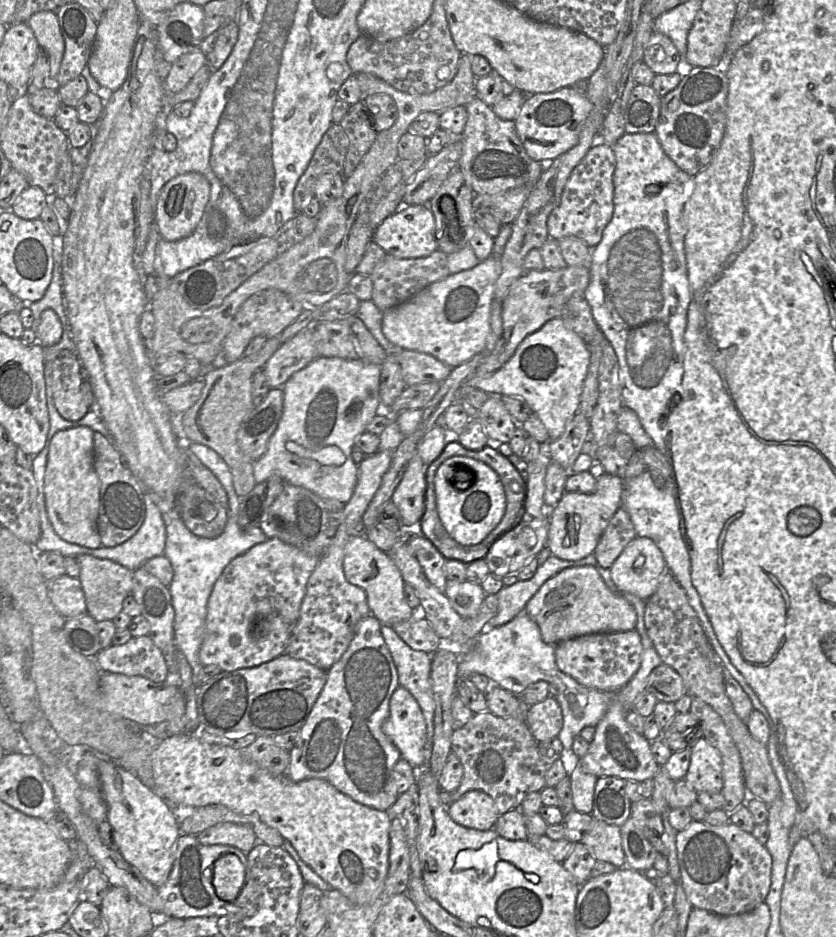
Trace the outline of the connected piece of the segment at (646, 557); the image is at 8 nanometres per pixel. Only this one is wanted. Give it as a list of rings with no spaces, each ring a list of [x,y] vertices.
[[[636,536],[610,567],[616,587],[647,601],[667,571],[661,550],[649,538]]]

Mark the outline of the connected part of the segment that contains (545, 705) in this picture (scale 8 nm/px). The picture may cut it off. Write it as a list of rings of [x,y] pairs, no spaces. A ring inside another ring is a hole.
[[[549,695],[528,707],[526,723],[538,742],[558,737],[563,727],[563,714],[556,698]]]

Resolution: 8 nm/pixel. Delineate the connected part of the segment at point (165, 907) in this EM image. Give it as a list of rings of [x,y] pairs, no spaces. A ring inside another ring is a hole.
[[[180,835],[176,844],[175,859],[167,880],[158,888],[162,901],[162,915],[160,918],[191,918],[204,917],[215,919],[229,913],[247,909],[246,914],[255,914],[258,905],[257,898],[260,889],[255,883],[248,866],[247,855],[237,848],[225,845],[202,845],[197,836]],[[222,855],[236,855],[245,868],[244,885],[240,893],[231,902],[220,899],[213,886],[213,864]]]

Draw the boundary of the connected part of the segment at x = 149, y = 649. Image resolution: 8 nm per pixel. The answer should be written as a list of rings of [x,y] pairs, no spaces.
[[[149,635],[131,637],[125,644],[102,649],[95,661],[102,672],[141,676],[155,683],[169,678],[166,656]]]

